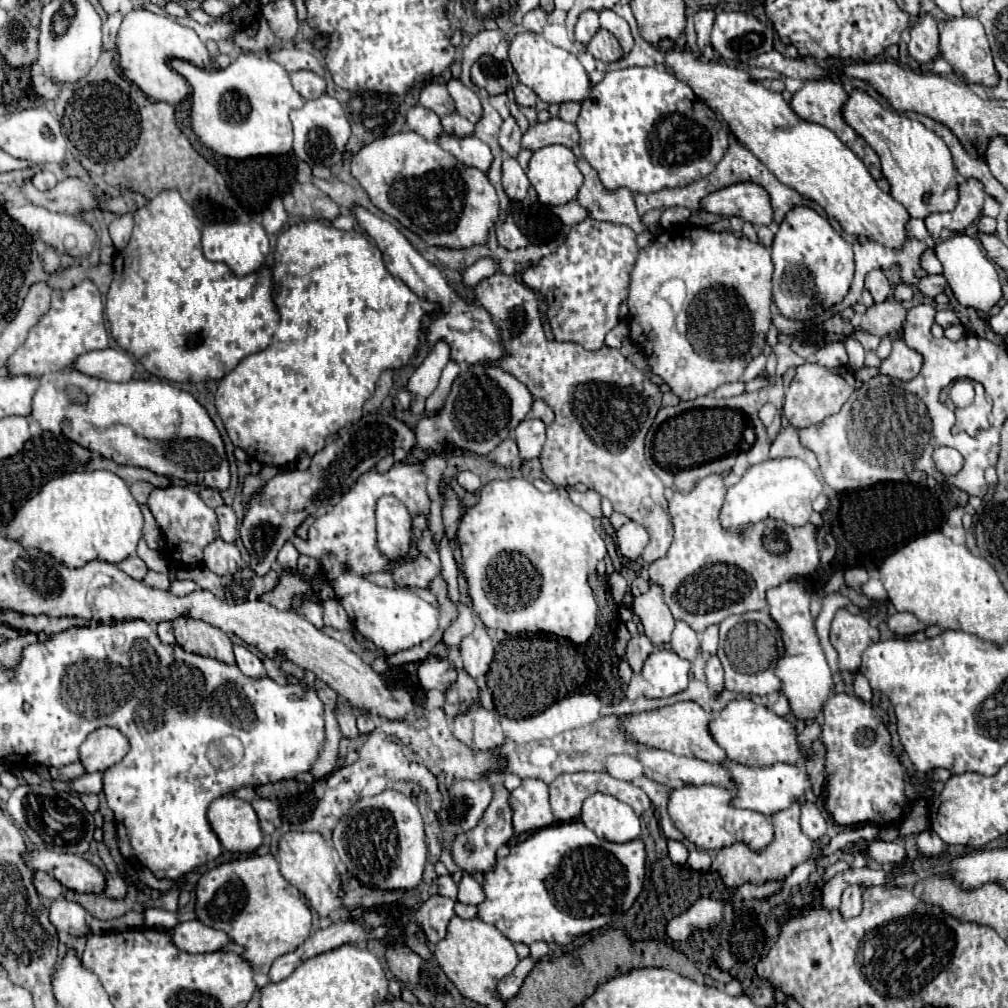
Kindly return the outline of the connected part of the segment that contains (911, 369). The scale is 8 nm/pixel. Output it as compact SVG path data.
M895 339L891 355L881 363L879 371L883 375L889 375L889 377L895 377L901 381L911 381L921 371L921 365L923 365L921 353L909 349L903 343L903 339Z

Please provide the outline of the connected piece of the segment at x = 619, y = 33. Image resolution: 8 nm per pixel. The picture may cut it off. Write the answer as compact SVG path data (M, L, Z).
M601 9L599 21L601 21L601 27L611 31L619 39L619 43L621 43L625 55L627 55L633 49L633 35L631 35L629 23L623 17L619 17L617 13L613 13L611 9Z

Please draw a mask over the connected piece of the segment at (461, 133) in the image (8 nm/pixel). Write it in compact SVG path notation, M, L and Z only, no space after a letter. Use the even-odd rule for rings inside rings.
M451 113L451 115L445 115L441 117L441 123L443 123L443 129L447 133L453 133L453 137L467 137L467 135L473 135L473 129L475 125L469 123L465 117L461 117L459 113Z

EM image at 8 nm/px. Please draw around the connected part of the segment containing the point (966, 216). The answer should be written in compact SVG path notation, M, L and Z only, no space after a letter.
M967 179L959 185L959 193L961 193L961 197L953 211L933 213L925 219L925 225L927 225L933 241L937 241L937 237L941 237L943 229L953 229L953 233L963 233L981 215L983 199L985 199L983 185L975 179Z

